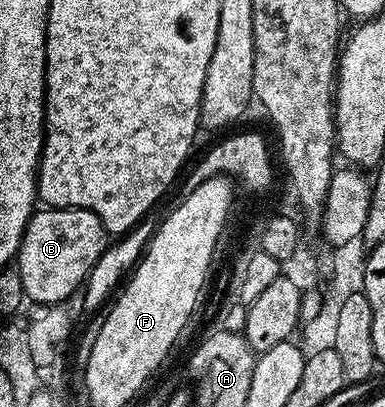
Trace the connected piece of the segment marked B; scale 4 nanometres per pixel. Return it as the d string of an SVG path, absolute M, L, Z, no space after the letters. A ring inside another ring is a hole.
M44 207L36 211L23 231L17 257L17 271L26 299L44 306L68 300L84 287L91 268L108 247L109 233L97 214L84 208Z

